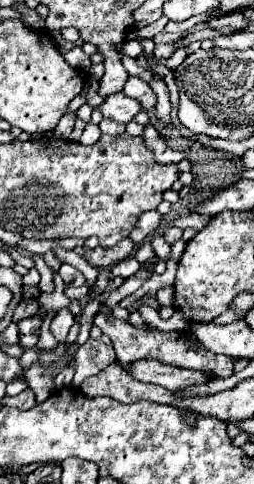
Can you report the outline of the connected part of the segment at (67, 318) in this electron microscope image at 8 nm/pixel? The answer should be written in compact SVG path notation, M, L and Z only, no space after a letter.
M60 309L58 315L52 321L52 335L56 337L58 343L66 343L66 335L70 331L70 327L74 325L74 315L68 309Z

